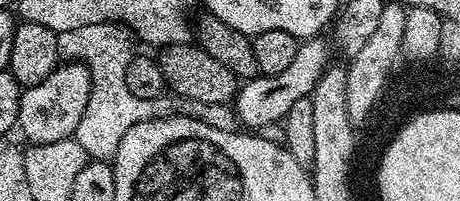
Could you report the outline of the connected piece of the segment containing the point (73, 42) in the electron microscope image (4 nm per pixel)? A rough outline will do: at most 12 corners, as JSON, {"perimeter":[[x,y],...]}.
{"perimeter":[[119,22],[58,33],[60,60],[90,72],[73,139],[112,160],[125,132],[187,117],[234,132],[230,104],[126,86],[135,36]]}

